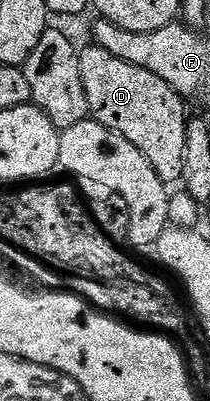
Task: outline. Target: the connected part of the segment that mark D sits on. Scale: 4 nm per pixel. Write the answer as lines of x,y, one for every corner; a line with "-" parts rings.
89,46
81,48
78,60
90,115
100,125
132,141
132,145
136,145
136,149
148,157
148,165
156,169
162,183
181,184
188,122
187,100
156,73
148,73
148,69
120,61
120,57
112,57
112,53
103,47

